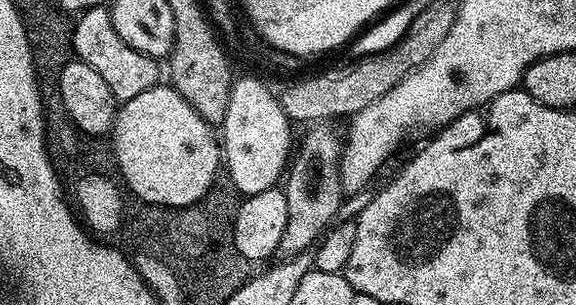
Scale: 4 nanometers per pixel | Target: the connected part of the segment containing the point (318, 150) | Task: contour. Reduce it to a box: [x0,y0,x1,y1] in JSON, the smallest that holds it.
[279,123,344,254]

